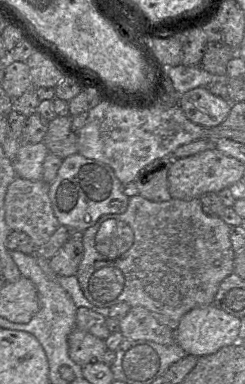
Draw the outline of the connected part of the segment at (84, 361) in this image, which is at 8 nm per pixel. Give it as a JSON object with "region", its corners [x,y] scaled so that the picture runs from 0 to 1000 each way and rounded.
{"region":[[[314,852],[278,878],[278,922],[327,953],[412,943],[433,911],[424,885]]]}

